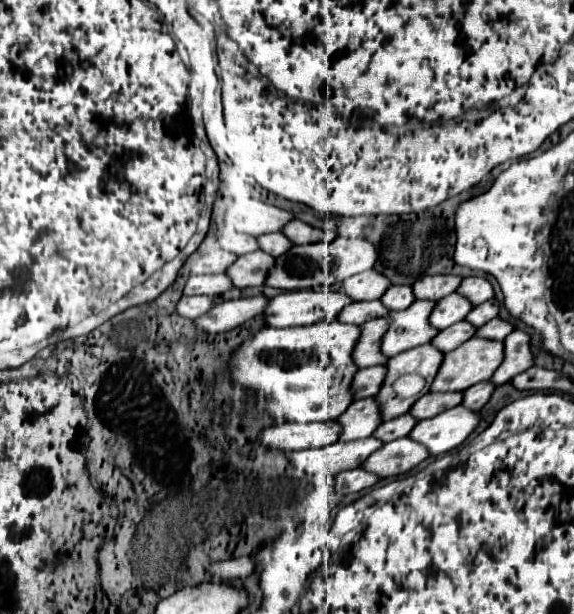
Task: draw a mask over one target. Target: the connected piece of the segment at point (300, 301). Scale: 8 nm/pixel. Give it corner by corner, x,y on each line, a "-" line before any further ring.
295,290
283,292
269,300
265,306
265,324
275,328
307,326
319,320
333,322
337,312
351,300
343,292
321,292
321,290

